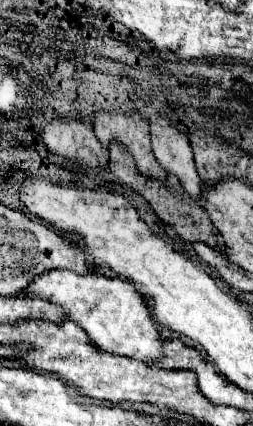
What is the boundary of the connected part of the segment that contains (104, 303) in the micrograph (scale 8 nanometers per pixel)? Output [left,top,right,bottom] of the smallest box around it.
[25,270,161,364]

